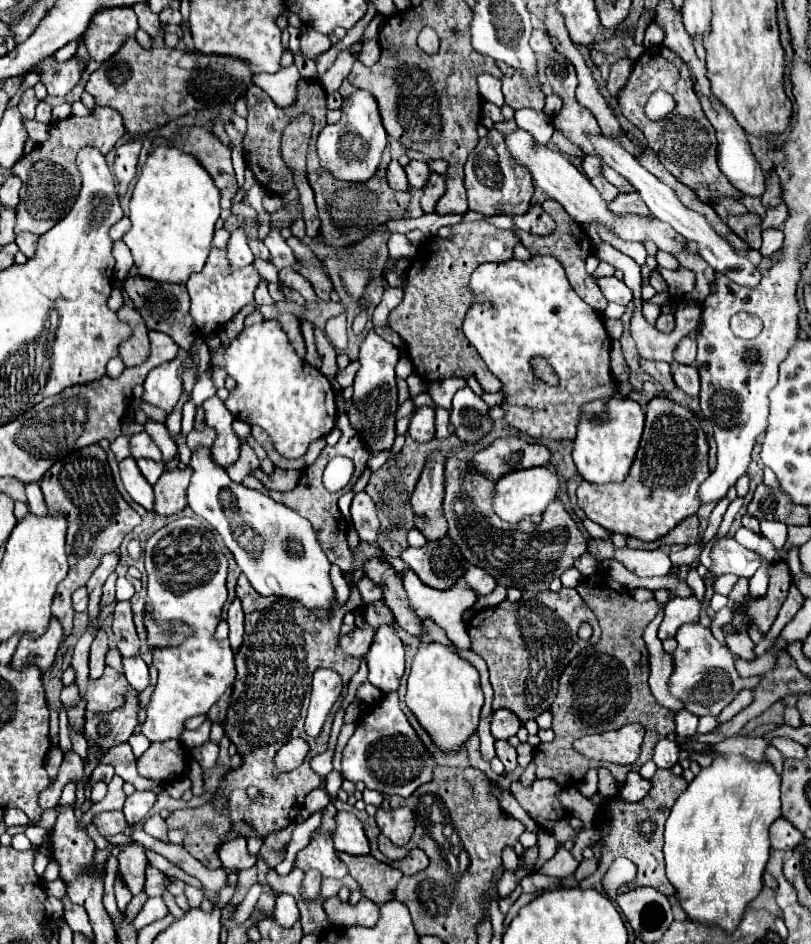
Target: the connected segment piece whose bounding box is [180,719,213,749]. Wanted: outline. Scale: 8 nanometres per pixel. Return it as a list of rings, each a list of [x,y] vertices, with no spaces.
[[[207,719],[197,730],[190,731],[185,729],[180,740],[185,742],[185,746],[189,749],[200,746],[209,740],[212,724],[213,721]]]

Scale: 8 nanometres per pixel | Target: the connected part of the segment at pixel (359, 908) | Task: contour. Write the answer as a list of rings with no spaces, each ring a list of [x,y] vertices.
[[[338,895],[326,899],[322,903],[328,921],[334,927],[374,927],[378,921],[378,905],[374,905],[370,899],[360,899],[356,905],[350,905],[350,901],[340,901]]]

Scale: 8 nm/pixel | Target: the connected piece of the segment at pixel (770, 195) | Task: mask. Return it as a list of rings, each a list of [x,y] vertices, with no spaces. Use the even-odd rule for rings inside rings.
[[[773,167],[769,178],[766,180],[766,191],[761,196],[761,202],[770,202],[770,207],[776,207],[782,201],[782,188],[780,179]]]

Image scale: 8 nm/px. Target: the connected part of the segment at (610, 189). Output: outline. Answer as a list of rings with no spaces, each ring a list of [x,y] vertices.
[[[598,175],[598,177],[594,177],[594,179],[590,179],[590,183],[592,185],[596,185],[596,191],[602,195],[602,199],[604,201],[614,201],[614,195],[618,195],[618,189],[614,187],[614,185],[610,185],[602,175]]]

